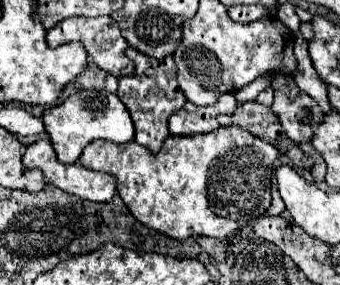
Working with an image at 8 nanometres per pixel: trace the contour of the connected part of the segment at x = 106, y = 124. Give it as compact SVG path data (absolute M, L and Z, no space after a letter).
M87 89L87 91L77 91L69 95L61 105L49 107L43 111L41 117L45 131L49 135L49 141L57 153L57 159L61 163L75 163L85 149L85 145L93 139L107 139L113 143L127 143L133 141L135 137L135 127L129 117L129 111L125 105L119 101L117 95L101 89Z

